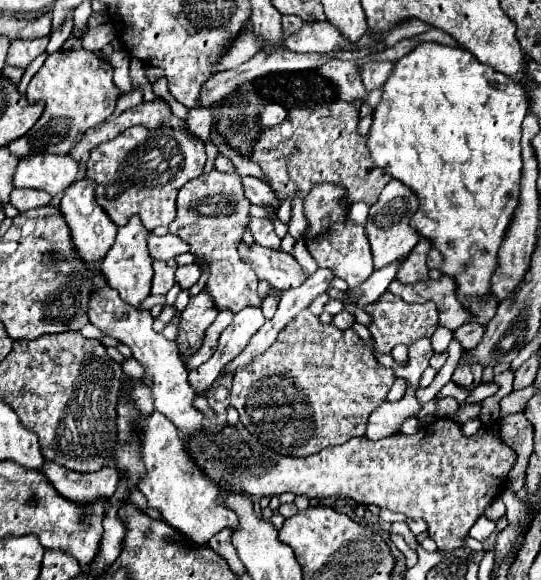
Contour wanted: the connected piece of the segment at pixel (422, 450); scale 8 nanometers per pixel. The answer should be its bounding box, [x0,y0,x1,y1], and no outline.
[189,418,515,550]

